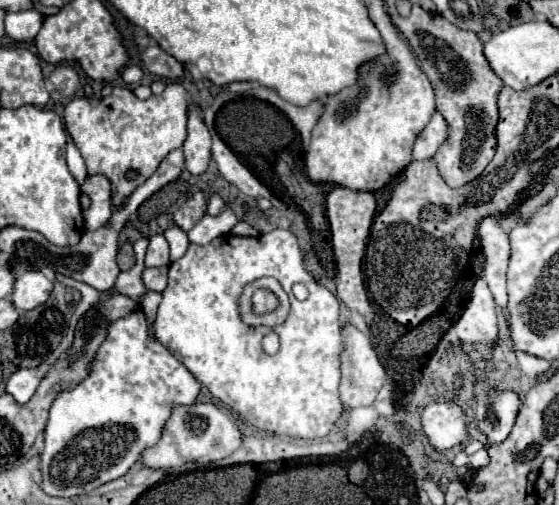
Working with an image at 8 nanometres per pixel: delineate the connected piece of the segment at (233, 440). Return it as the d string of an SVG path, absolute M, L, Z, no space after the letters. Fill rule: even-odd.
M194 403L188 407L174 407L172 417L166 423L166 429L162 433L162 439L146 449L142 453L142 463L152 469L170 469L170 467L182 467L186 463L196 465L208 465L218 459L224 459L232 455L240 447L240 429L236 423L214 403Z

